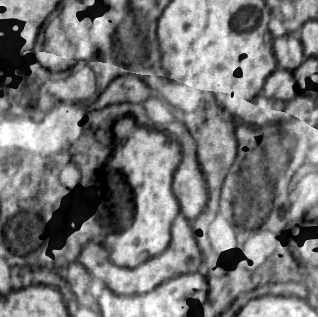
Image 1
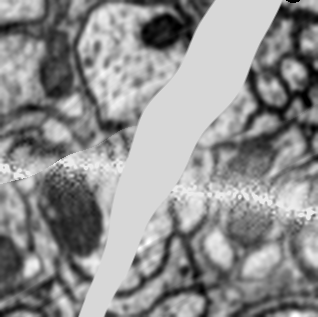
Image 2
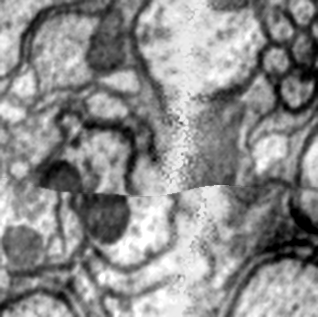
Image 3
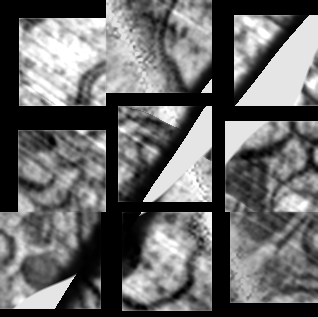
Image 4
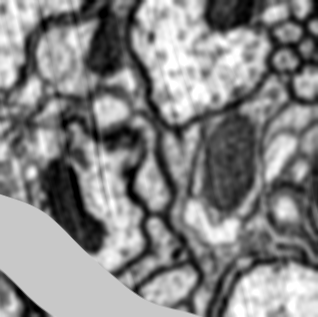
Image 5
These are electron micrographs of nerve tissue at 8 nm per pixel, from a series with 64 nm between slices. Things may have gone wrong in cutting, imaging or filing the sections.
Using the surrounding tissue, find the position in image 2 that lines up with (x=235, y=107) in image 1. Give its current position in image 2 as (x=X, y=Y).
(x=115, y=109)

